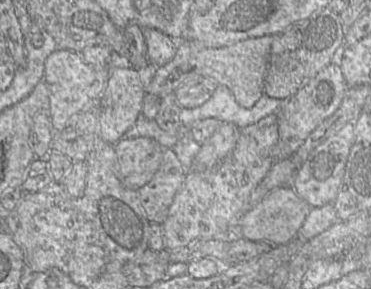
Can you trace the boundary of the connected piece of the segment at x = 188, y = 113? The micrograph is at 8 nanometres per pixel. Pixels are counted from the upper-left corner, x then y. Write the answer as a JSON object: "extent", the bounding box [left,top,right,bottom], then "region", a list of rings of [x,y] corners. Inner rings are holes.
{"extent":[180,84,282,129],"region":[[[218,84],[213,95],[201,106],[181,108],[180,121],[183,128],[189,129],[196,121],[213,117],[221,123],[228,122],[244,128],[268,115],[276,114],[282,103],[264,93],[253,107],[246,108],[237,102],[227,86]]]}

